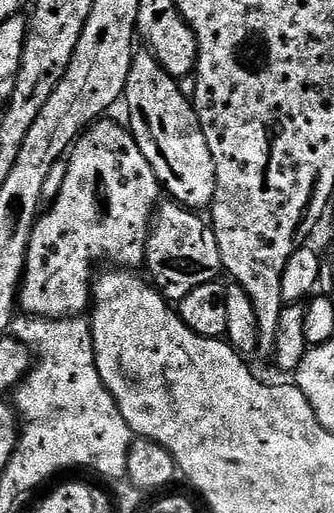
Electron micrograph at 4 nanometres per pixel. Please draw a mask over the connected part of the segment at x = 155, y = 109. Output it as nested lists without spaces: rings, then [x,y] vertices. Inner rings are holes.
[[[137,52],[132,58],[130,75],[126,79],[123,95],[130,107],[132,138],[138,143],[142,155],[146,155],[146,163],[154,167],[154,175],[160,180],[161,186],[171,200],[178,201],[184,208],[193,211],[207,210],[216,194],[216,168],[210,155],[210,147],[206,143],[206,135],[202,135],[196,110],[191,100],[182,95],[179,80],[164,70],[155,53],[143,52]]]

